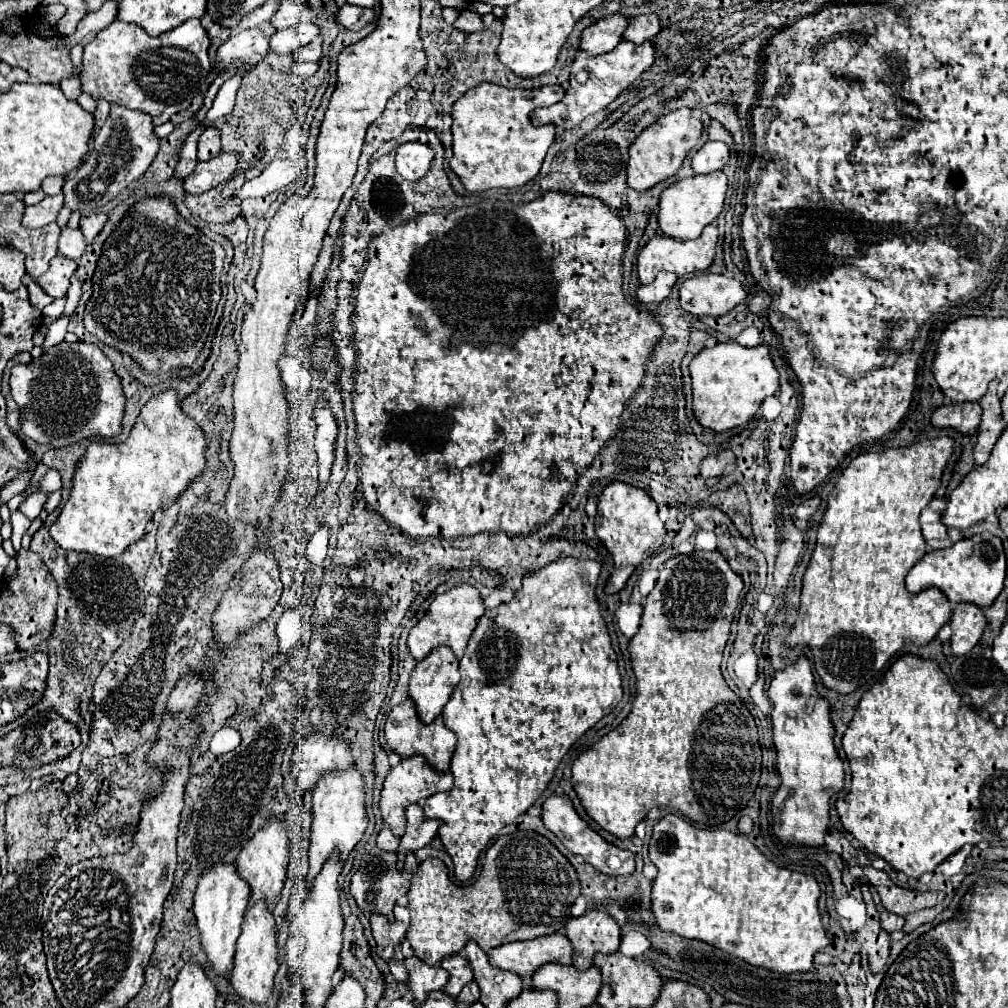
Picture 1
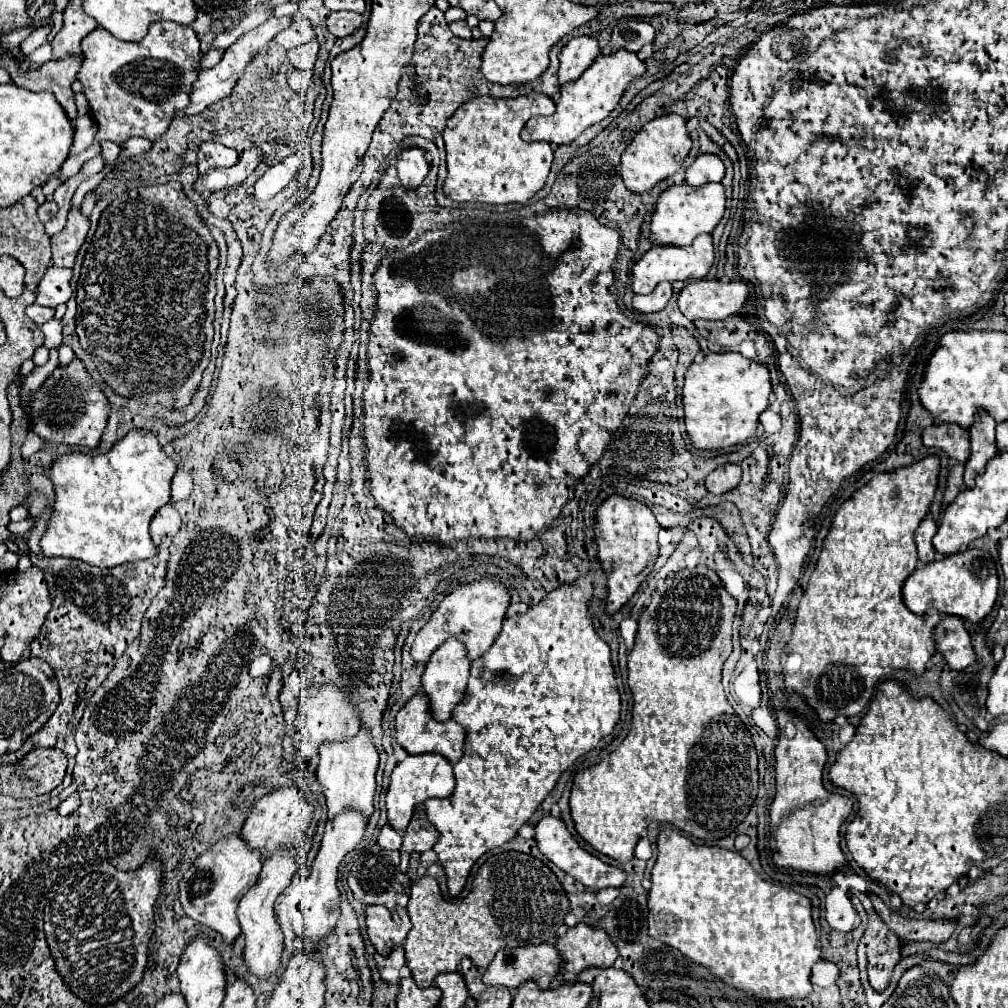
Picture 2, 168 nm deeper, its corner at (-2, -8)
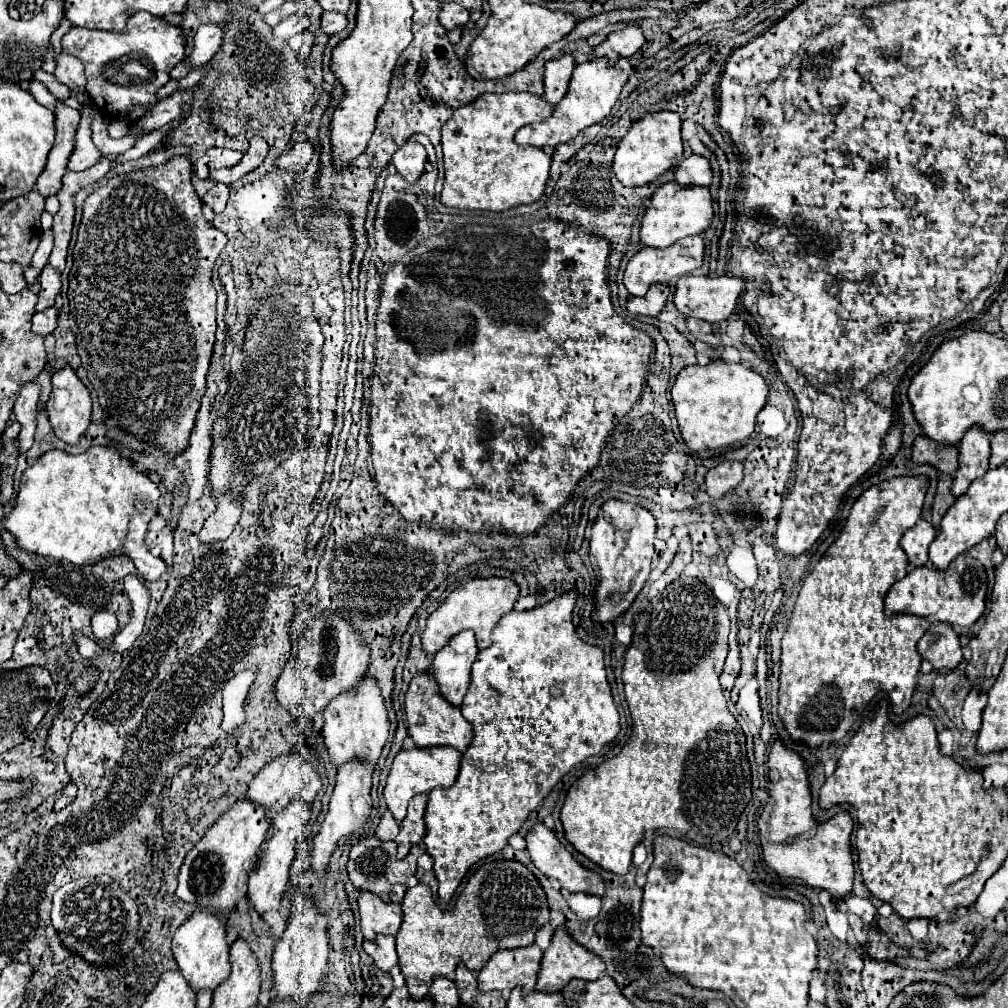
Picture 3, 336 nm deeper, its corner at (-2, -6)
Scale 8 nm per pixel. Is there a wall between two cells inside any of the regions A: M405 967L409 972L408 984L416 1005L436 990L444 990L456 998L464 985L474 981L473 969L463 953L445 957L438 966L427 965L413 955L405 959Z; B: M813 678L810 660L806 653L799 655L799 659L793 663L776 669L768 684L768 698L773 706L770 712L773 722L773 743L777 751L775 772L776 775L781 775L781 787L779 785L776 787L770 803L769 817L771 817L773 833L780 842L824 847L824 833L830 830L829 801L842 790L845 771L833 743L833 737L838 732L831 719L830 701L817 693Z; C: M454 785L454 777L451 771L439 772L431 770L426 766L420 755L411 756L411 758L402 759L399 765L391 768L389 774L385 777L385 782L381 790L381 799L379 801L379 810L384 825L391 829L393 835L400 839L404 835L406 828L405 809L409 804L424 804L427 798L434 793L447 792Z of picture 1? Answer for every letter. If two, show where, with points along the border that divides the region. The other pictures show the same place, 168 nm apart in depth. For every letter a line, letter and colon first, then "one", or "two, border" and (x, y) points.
A: two, border (439, 965), (449, 975), (444, 989)
B: one
C: one

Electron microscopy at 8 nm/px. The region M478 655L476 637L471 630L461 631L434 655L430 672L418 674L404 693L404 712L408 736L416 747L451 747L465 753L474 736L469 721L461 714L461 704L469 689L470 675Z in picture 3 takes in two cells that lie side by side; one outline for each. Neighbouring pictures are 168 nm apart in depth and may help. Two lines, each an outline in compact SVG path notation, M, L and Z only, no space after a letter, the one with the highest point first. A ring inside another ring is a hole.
M471 630L454 635L447 645L434 655L430 674L435 678L443 698L454 707L461 708L469 689L471 665L477 655L476 637Z
M430 672L415 675L404 695L406 729L416 747L451 747L459 753L465 753L474 736L472 726L463 717L460 708L454 707L443 698Z

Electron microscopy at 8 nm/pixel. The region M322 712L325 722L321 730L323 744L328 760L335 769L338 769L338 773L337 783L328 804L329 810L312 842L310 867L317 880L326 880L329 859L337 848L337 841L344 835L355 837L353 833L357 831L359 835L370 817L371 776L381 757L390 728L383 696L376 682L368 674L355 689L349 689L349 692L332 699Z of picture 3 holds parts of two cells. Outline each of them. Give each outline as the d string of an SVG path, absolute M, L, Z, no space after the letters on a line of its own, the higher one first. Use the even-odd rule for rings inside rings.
M366 674L355 689L332 699L322 712L325 724L321 733L331 765L339 769L348 762L362 761L375 768L388 738L390 721L383 696L373 678Z
M351 761L346 765L341 765L337 773L337 783L333 789L333 793L330 797L328 804L328 811L323 824L320 826L318 833L313 839L313 850L311 853L310 867L315 873L317 880L326 880L328 873L329 862L333 851L337 848L337 841L340 841L344 835L355 837L353 833L361 833L363 825L367 823L369 815L372 811L371 803L371 776L373 775L374 767L368 765L368 762Z

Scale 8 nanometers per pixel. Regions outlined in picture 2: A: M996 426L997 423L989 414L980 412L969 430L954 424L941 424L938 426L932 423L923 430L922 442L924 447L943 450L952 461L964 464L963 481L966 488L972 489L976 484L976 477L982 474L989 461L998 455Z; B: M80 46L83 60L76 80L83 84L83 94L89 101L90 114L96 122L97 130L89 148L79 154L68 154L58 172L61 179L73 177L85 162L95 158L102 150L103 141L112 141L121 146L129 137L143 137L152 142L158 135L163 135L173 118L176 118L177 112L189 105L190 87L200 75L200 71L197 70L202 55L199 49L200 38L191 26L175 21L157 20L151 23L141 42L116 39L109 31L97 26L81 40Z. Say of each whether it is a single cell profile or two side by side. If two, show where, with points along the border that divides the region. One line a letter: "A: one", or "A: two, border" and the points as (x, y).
A: two, border (968, 430), (969, 454), (965, 463)
B: one

